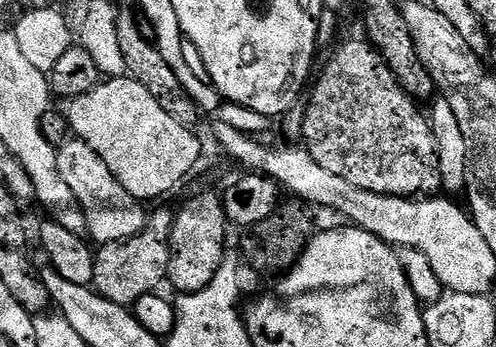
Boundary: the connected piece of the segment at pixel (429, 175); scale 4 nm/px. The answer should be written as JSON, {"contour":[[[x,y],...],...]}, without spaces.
{"contour":[[[367,40],[348,41],[345,45],[340,45],[336,49],[336,54],[329,59],[324,65],[324,70],[315,78],[314,84],[311,86],[310,92],[307,94],[308,105],[303,106],[304,111],[304,136],[302,138],[303,148],[307,149],[313,157],[315,163],[318,163],[323,170],[330,171],[339,178],[346,179],[347,182],[355,185],[356,188],[362,188],[364,191],[385,193],[387,196],[398,196],[415,198],[417,195],[436,195],[441,192],[440,183],[440,164],[438,163],[438,151],[436,150],[436,140],[432,134],[432,128],[428,126],[428,118],[422,112],[421,106],[408,96],[408,92],[402,88],[394,79],[394,75],[390,71],[388,64],[380,58],[379,52],[368,44]]]}

